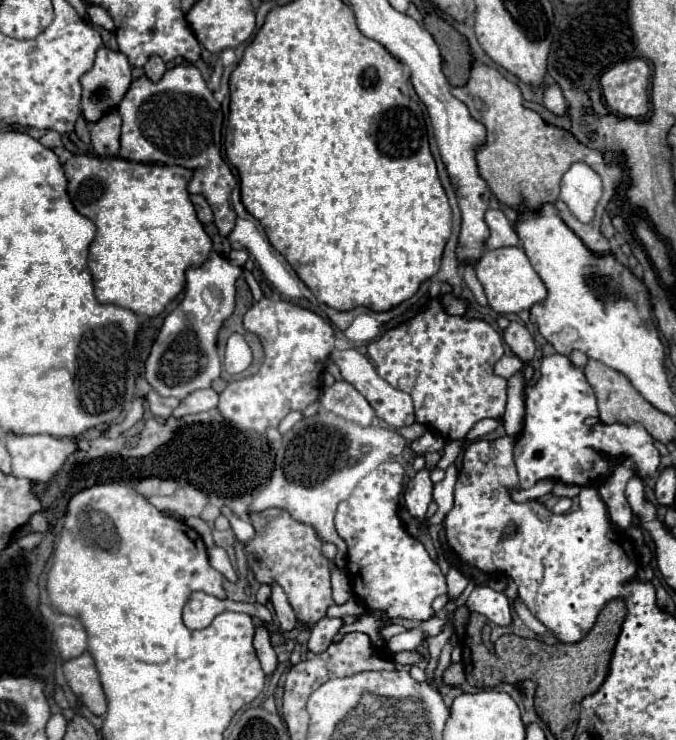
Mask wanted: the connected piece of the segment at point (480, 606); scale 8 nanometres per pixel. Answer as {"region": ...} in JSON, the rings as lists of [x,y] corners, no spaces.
{"region":[[[476,586],[466,600],[466,608],[470,612],[486,616],[498,626],[508,626],[512,622],[508,598],[504,596],[504,592],[496,592],[490,586]]]}

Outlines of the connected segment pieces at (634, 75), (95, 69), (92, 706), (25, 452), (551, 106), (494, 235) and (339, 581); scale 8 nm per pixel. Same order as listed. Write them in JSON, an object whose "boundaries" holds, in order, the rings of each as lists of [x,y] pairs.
{"boundaries":[[[[632,58],[608,68],[600,76],[600,88],[602,88],[602,98],[606,108],[622,118],[644,120],[648,116],[648,104],[650,104],[650,92],[648,92],[650,78],[652,78],[652,70],[644,58]]],[[[100,48],[96,52],[94,66],[86,74],[82,74],[82,80],[80,80],[80,84],[82,84],[80,108],[82,108],[82,116],[86,118],[86,122],[94,124],[102,116],[106,116],[108,112],[116,110],[120,106],[120,102],[122,102],[122,96],[128,92],[130,82],[132,82],[132,70],[130,70],[128,58],[124,54],[120,54],[120,52]]],[[[88,652],[70,662],[64,662],[64,676],[68,680],[70,690],[84,702],[84,706],[92,714],[96,716],[106,714],[106,698],[100,686],[98,670]]],[[[48,434],[38,436],[6,436],[6,448],[12,456],[12,474],[32,482],[50,484],[60,472],[66,458],[78,450],[72,438],[54,438]]],[[[558,84],[544,86],[544,106],[548,110],[552,110],[554,114],[564,114],[566,112],[566,100],[564,100]]],[[[488,210],[484,218],[486,218],[486,224],[490,228],[490,238],[486,242],[488,250],[496,250],[496,248],[502,248],[502,246],[518,246],[520,244],[516,228],[504,216],[502,210]]],[[[332,564],[330,578],[332,578],[332,598],[334,598],[334,602],[344,604],[352,596],[352,590],[350,590],[346,574],[336,564]]]]}

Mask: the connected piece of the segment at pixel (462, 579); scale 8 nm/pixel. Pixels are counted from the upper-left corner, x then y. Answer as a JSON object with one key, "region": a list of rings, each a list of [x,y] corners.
{"region":[[[450,568],[450,570],[448,570],[446,580],[448,580],[448,594],[450,594],[452,600],[458,598],[458,596],[462,594],[462,590],[466,588],[466,584],[468,584],[466,576],[464,576],[460,570],[456,570],[456,568]]]}

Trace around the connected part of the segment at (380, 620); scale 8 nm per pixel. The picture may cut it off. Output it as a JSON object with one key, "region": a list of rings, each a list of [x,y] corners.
{"region":[[[366,612],[366,614],[364,614],[360,620],[356,620],[352,626],[344,626],[344,628],[338,632],[338,636],[334,638],[334,642],[342,640],[342,636],[346,636],[346,634],[350,634],[350,632],[364,632],[364,634],[370,636],[370,644],[374,644],[374,648],[382,650],[382,648],[386,646],[386,642],[380,638],[380,628],[382,628],[384,624],[388,624],[386,614],[382,614],[382,612]]]}

